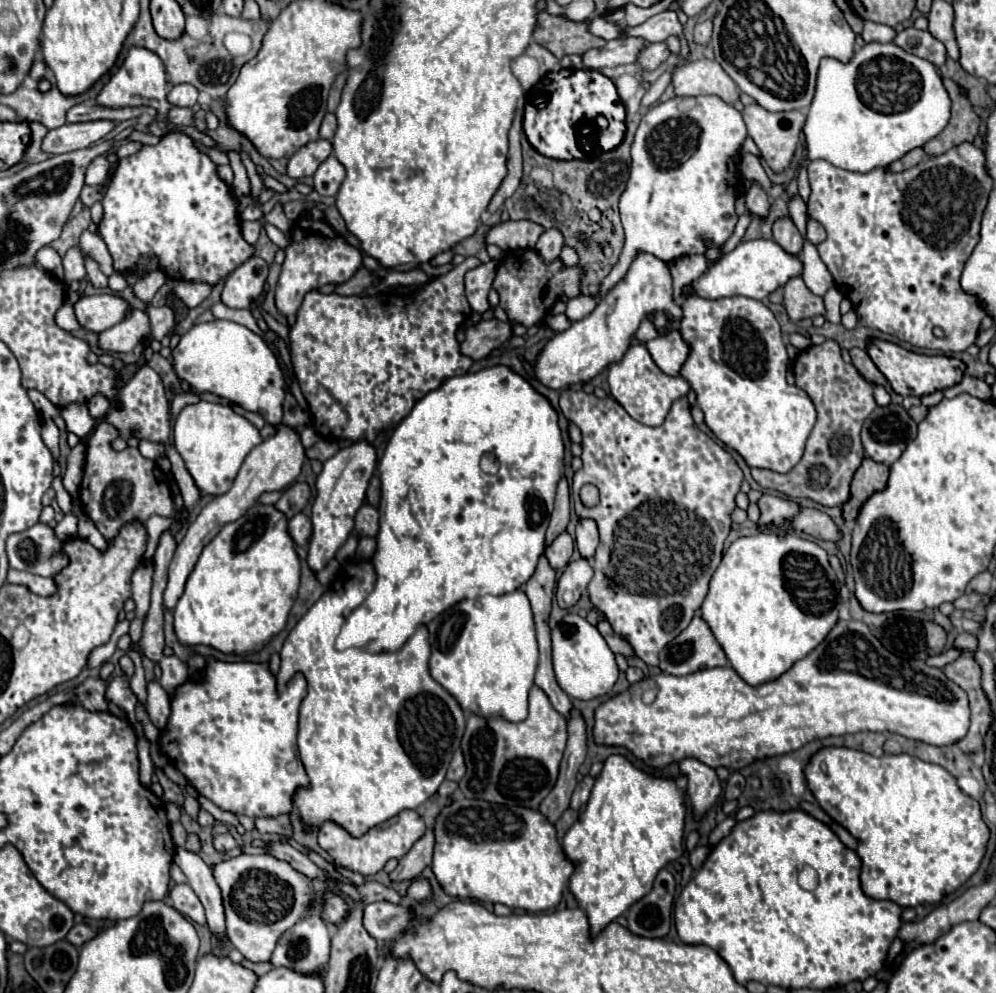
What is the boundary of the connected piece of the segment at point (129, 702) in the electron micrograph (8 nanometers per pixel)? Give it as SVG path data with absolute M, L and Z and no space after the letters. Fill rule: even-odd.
M127 675L111 677L105 697L127 713L130 723L134 724L136 722L135 707L137 707L137 695L133 693L133 689L129 685L129 677Z

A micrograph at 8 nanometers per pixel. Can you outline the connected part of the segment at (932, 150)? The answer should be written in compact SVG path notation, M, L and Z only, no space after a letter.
M943 79L943 85L951 97L951 119L949 125L933 137L933 141L927 141L923 145L923 151L929 157L943 155L945 151L961 145L961 143L973 143L975 135L979 133L979 115L973 111L967 97L959 95L959 87L951 79Z

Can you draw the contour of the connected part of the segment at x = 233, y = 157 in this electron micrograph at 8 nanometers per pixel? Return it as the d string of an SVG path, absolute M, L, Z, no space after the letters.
M227 151L227 157L229 157L231 167L233 167L233 171L235 171L235 181L233 181L233 185L231 185L231 187L233 187L233 193L235 193L237 197L249 195L251 185L249 185L249 177L247 177L247 171L245 171L245 167L243 167L243 163L241 163L239 153L237 153L237 151Z

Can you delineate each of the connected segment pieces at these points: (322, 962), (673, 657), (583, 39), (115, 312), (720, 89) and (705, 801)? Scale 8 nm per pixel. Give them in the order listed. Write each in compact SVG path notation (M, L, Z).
M313 913L287 929L271 957L273 967L287 967L301 975L319 975L329 961L329 929Z
M695 615L691 625L659 653L659 669L669 675L689 675L723 665L727 665L727 657L709 625L699 615Z
M547 11L539 13L533 39L551 51L557 59L565 55L583 55L587 49L603 47L605 41L591 35L585 23L573 23L563 17L553 17Z
M93 295L81 297L75 305L75 317L79 325L91 333L101 333L119 321L123 321L129 305L115 295Z
M699 59L687 65L671 67L673 77L671 85L675 95L689 97L689 95L719 95L727 103L733 103L739 97L737 85L733 79L721 69L717 61Z
M685 759L685 761L681 761L679 769L681 769L681 775L687 777L685 795L691 801L693 817L701 819L717 803L717 799L721 795L721 781L717 779L715 769L701 765L701 761Z

